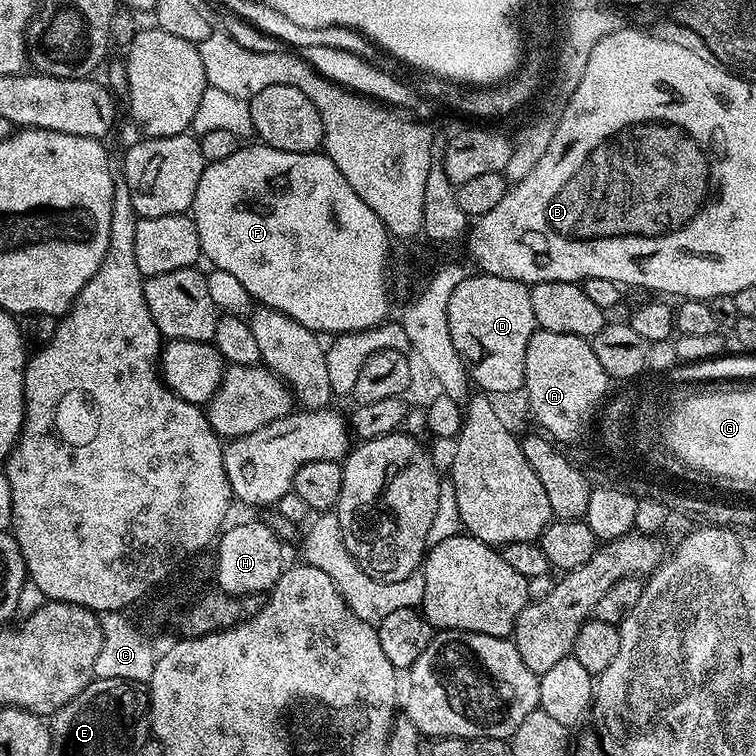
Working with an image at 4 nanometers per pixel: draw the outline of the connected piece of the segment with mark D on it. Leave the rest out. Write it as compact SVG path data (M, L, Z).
M487 274L465 275L458 286L454 286L454 294L450 294L448 321L450 322L450 338L454 338L454 350L464 359L471 383L476 384L481 393L503 394L518 391L524 387L524 371L526 370L526 346L530 346L530 338L537 331L534 309L530 306L529 285L520 284L510 278L498 278Z

